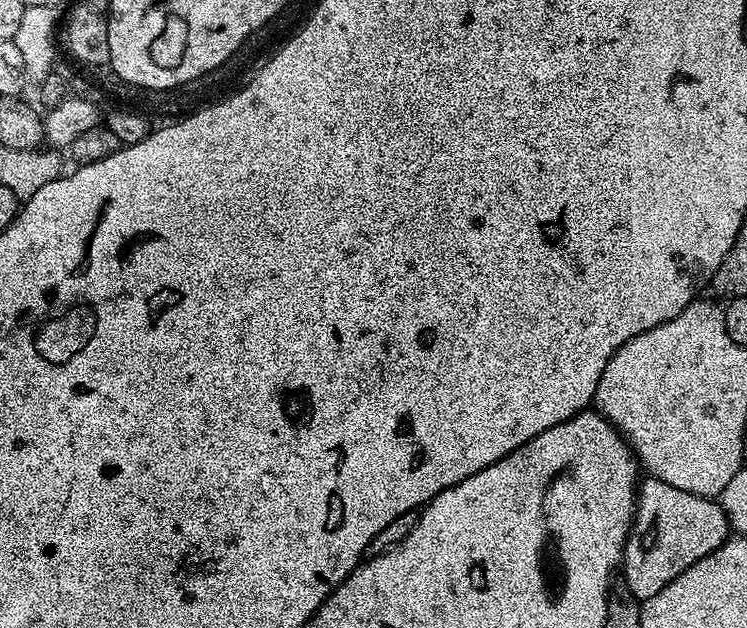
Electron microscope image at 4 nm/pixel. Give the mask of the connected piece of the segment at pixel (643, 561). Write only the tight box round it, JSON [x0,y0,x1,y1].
[623,479,729,601]

